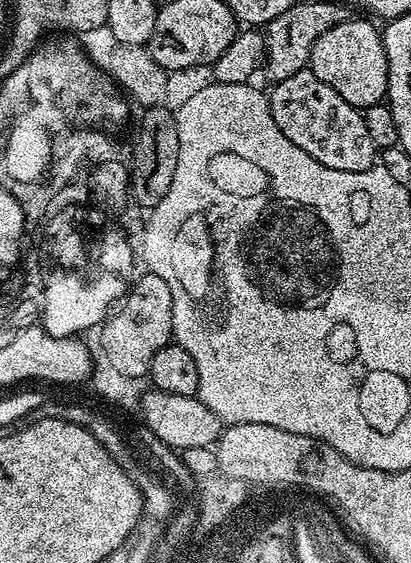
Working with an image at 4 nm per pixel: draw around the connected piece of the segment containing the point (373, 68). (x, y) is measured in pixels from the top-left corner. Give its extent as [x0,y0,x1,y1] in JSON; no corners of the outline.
[308,18,388,110]

